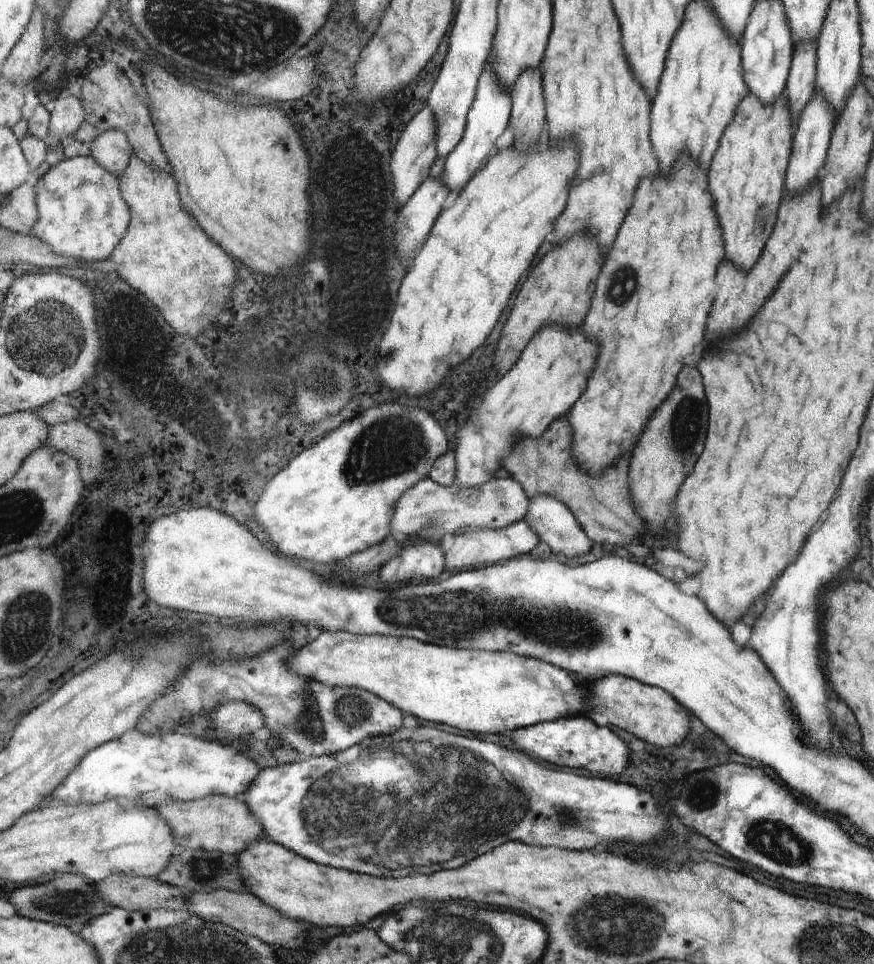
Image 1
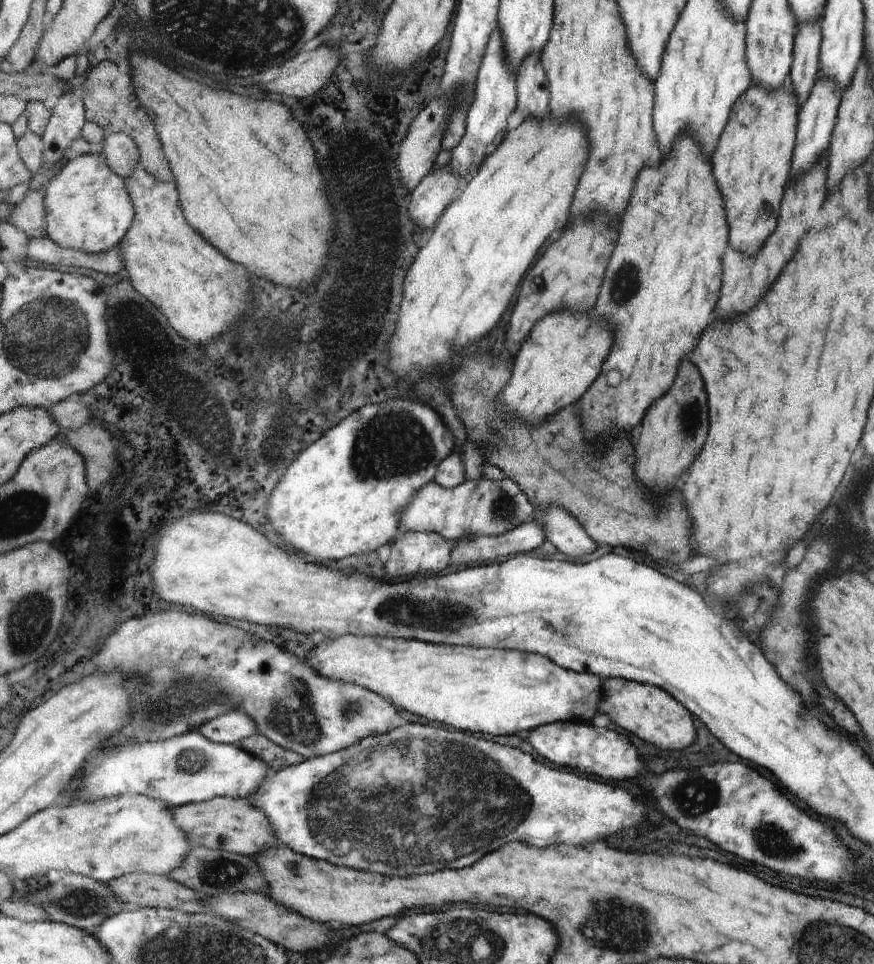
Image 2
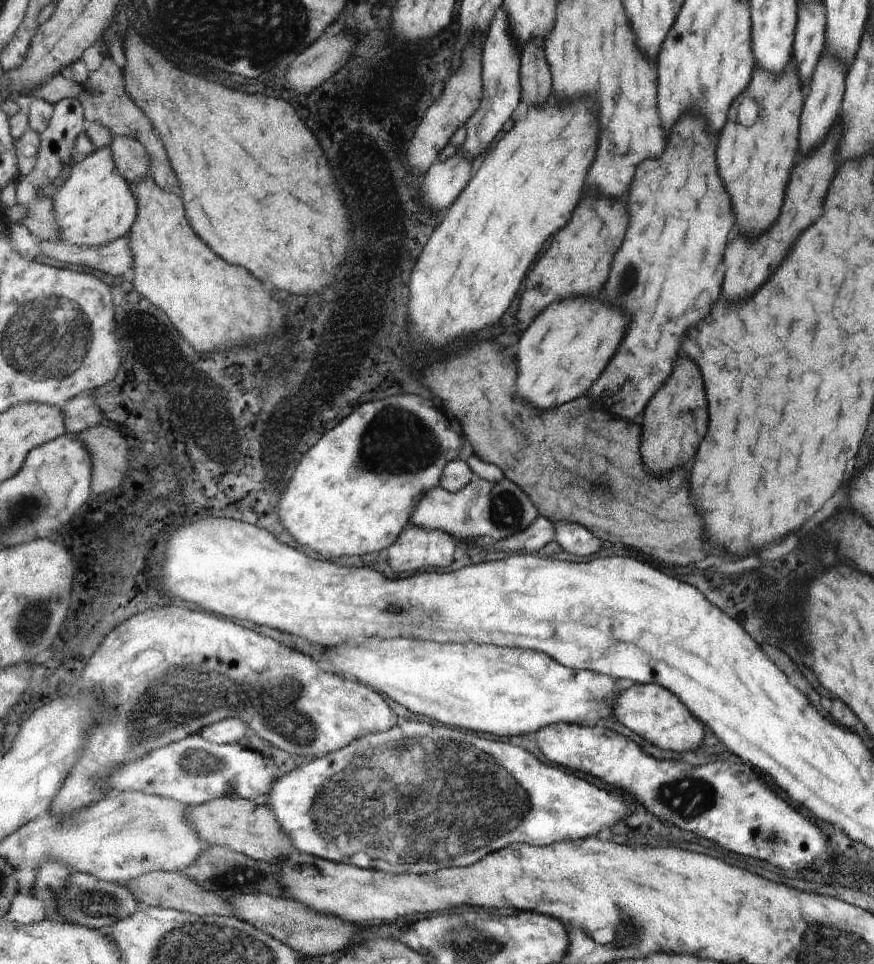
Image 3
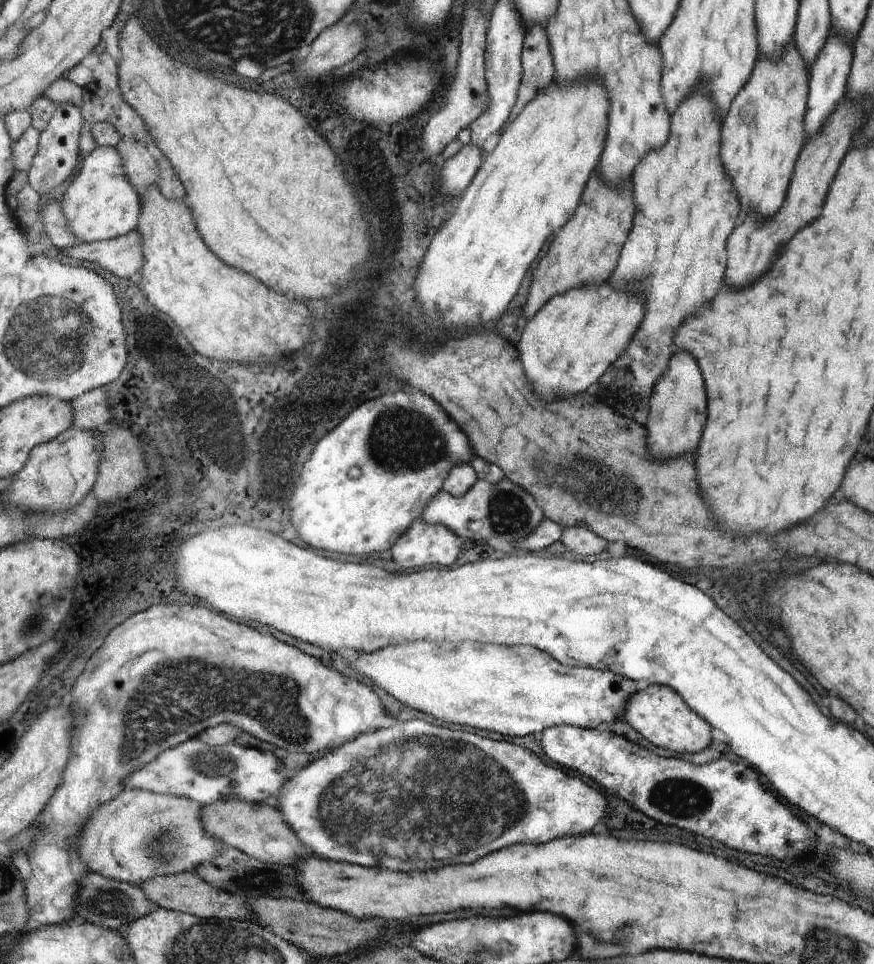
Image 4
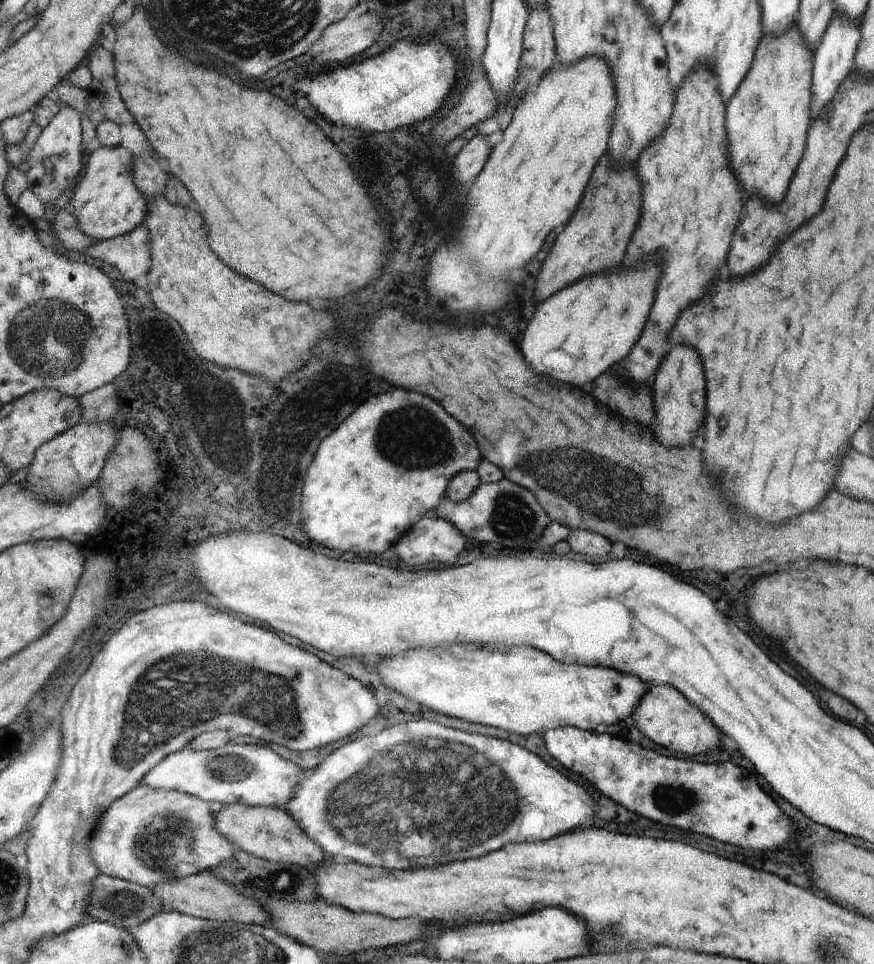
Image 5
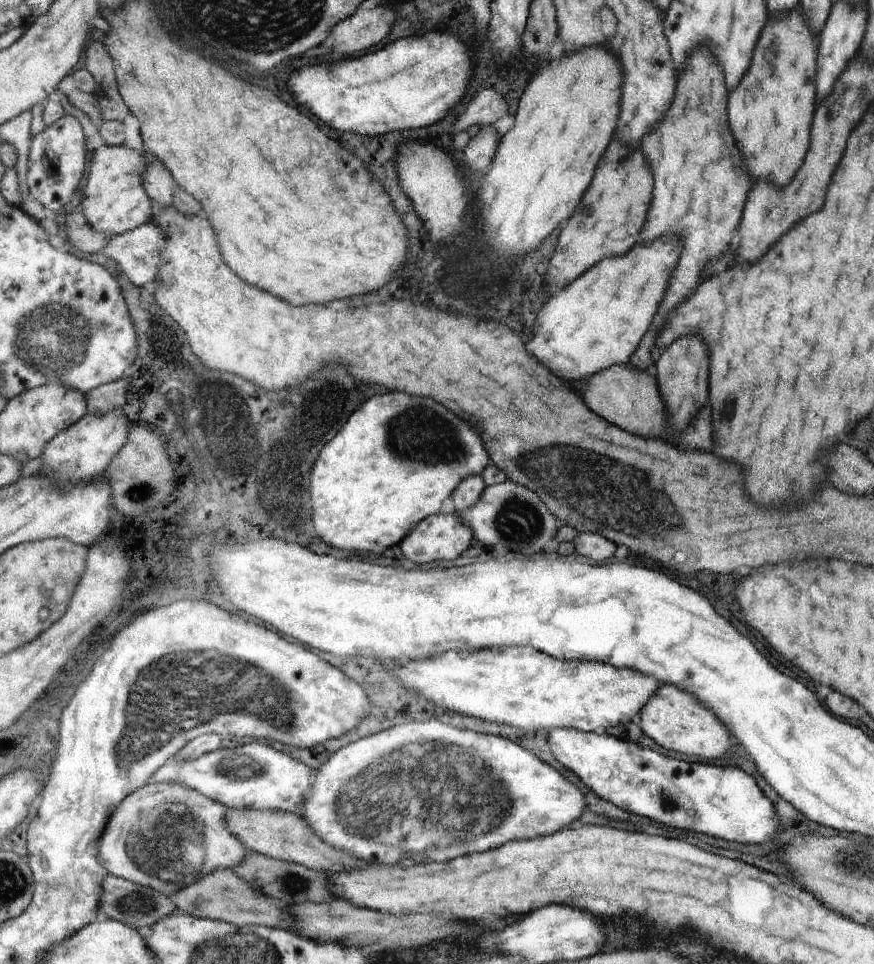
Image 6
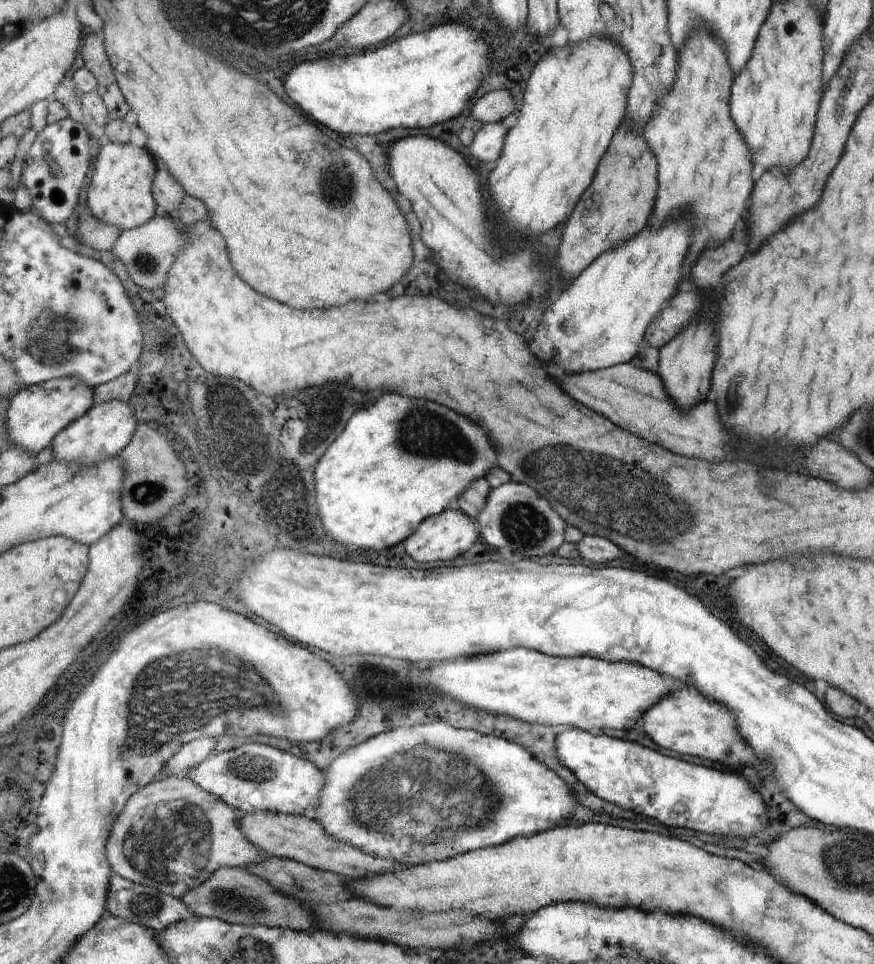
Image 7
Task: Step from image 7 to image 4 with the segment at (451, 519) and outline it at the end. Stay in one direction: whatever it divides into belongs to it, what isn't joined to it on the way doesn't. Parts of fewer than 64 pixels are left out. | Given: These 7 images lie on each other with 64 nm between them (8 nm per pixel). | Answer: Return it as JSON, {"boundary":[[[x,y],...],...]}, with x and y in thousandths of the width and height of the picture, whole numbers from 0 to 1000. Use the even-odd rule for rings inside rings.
{"boundary":[[[481,536],[473,541],[467,553],[455,558],[454,564],[446,570],[446,575],[449,575],[449,581],[452,585],[460,591],[478,592],[487,590],[489,587],[513,589],[522,583],[531,564],[534,562],[524,554],[519,554],[517,550],[513,550],[510,546],[490,544]]]}

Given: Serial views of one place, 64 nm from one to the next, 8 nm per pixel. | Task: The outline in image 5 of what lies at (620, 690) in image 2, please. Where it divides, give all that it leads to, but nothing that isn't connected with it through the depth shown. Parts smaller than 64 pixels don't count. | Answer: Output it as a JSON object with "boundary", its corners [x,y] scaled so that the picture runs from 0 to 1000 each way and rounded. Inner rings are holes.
{"boundary":[[[744,712],[743,718],[736,723],[724,747],[728,750],[728,755],[746,770],[755,772],[755,774],[760,774],[769,780],[780,780],[780,782],[787,782],[787,784],[815,780],[815,778],[822,776],[822,772],[827,768],[827,760],[825,757],[819,757],[822,753],[817,753],[812,743],[808,742],[805,738],[799,737],[799,732],[794,732],[771,712]]]}

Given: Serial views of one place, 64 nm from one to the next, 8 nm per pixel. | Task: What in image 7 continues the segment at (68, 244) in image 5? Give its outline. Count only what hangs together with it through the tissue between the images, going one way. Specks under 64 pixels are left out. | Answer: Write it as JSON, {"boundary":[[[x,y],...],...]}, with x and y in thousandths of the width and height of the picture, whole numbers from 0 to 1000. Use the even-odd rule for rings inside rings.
{"boundary":[[[94,217],[88,223],[88,227],[93,244],[92,249],[110,259],[128,260],[142,243],[142,239],[137,234],[121,232],[119,228],[110,226],[100,217]]]}

